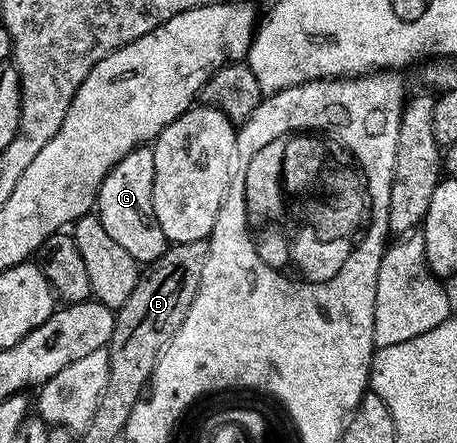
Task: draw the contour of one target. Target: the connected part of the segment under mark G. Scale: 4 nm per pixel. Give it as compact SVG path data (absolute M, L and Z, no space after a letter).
M146 145L137 147L127 157L123 157L109 171L103 181L97 201L95 214L101 220L103 229L131 257L135 257L138 265L148 265L167 249L167 240L163 229L159 229L159 221L153 208L153 178L155 177L155 161L153 148Z

